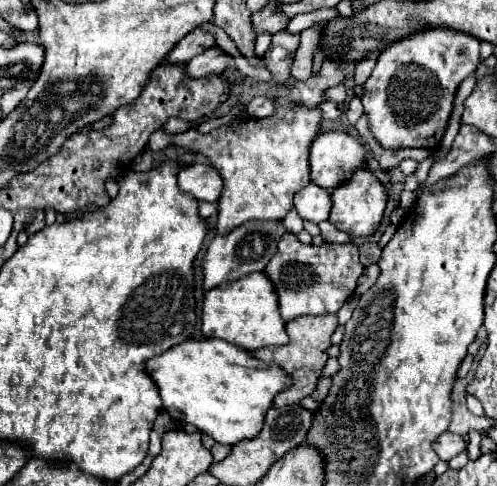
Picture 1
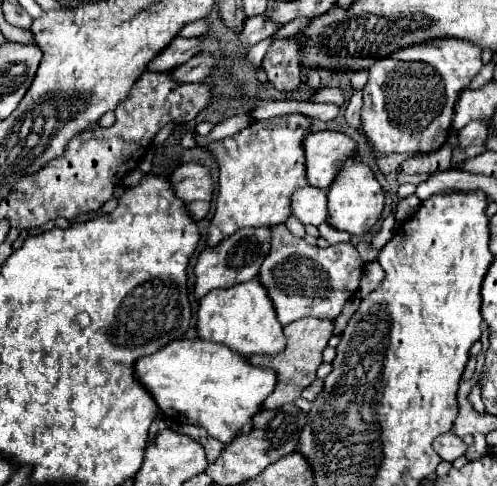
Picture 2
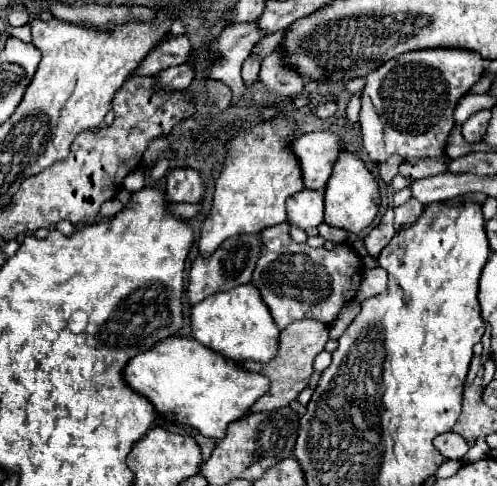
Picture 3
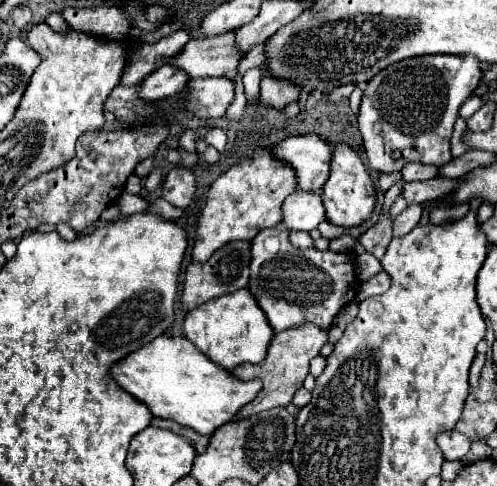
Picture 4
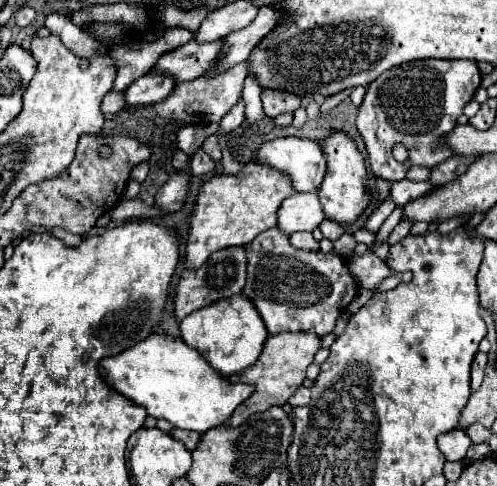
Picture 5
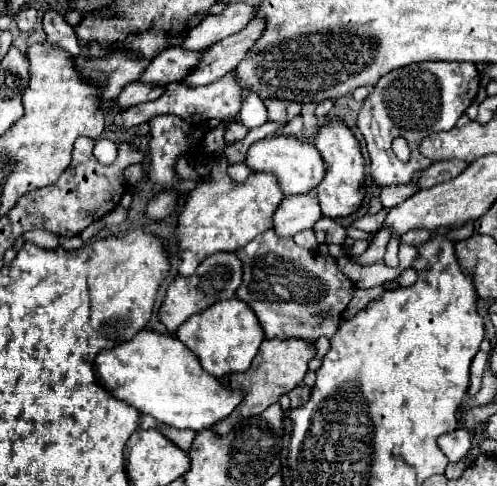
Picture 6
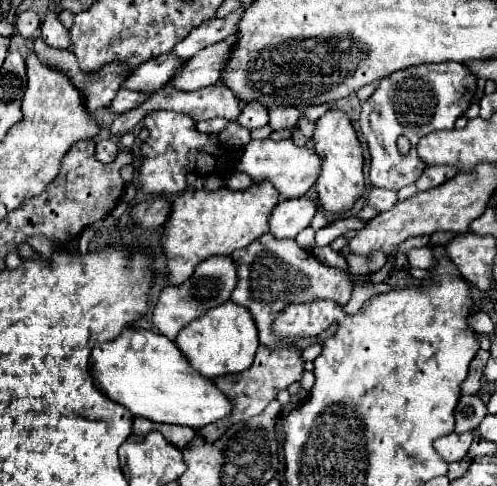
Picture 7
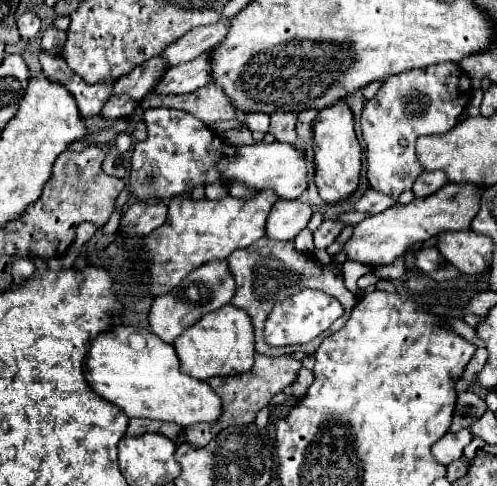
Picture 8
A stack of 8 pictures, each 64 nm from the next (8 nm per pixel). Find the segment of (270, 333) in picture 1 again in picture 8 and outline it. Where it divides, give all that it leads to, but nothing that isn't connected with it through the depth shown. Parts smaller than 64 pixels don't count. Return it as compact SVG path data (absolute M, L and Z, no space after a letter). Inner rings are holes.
M230 304L220 308L220 312L212 312L212 316L204 316L200 322L196 322L188 332L182 332L174 342L176 354L180 358L180 370L192 378L206 380L210 376L234 376L248 372L254 364L254 336L252 336L252 324L248 320L248 314L244 310L232 308Z

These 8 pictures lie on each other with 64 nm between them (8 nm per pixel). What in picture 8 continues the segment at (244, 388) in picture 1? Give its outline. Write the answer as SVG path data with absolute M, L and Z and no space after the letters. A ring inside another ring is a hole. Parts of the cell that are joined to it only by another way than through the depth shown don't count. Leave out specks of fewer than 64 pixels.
M114 326L112 330L100 332L88 350L86 356L86 382L92 392L96 392L102 400L114 404L128 418L150 418L150 420L166 420L180 426L192 426L198 422L214 422L222 412L220 398L206 382L184 376L178 370L178 356L174 346L164 344L156 334L136 326Z

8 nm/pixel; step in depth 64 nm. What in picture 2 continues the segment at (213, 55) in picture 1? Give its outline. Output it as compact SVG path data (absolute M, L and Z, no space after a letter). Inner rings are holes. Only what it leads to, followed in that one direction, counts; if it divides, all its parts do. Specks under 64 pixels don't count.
M202 54L202 56L194 56L192 60L188 60L186 64L174 68L170 72L170 76L180 82L180 84L190 84L190 82L202 82L204 76L208 76L214 68L214 60L210 54Z

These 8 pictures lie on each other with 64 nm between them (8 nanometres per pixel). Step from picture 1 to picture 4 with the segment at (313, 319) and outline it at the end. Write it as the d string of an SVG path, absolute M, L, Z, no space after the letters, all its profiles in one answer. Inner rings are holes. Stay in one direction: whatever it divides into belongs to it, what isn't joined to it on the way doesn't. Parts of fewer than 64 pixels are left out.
M312 326L290 328L290 330L284 330L280 334L274 334L264 362L260 362L256 366L254 364L242 364L240 368L236 368L236 378L240 378L240 380L258 378L264 384L262 390L258 392L258 396L238 412L238 418L248 418L248 416L254 416L258 412L264 412L264 410L270 410L270 408L276 408L276 406L288 406L294 392L298 388L302 388L304 378L308 376L310 360L314 356L318 356L318 352L326 344L326 340L328 340L326 332L320 332L318 328L312 328Z

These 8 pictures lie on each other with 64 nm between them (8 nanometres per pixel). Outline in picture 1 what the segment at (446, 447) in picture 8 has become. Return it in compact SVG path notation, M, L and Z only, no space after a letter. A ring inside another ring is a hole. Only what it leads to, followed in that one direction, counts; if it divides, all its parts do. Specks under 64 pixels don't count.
M444 432L436 442L434 442L434 450L440 456L440 460L450 460L454 456L458 456L460 452L466 450L466 442L462 436L456 436L452 432Z

